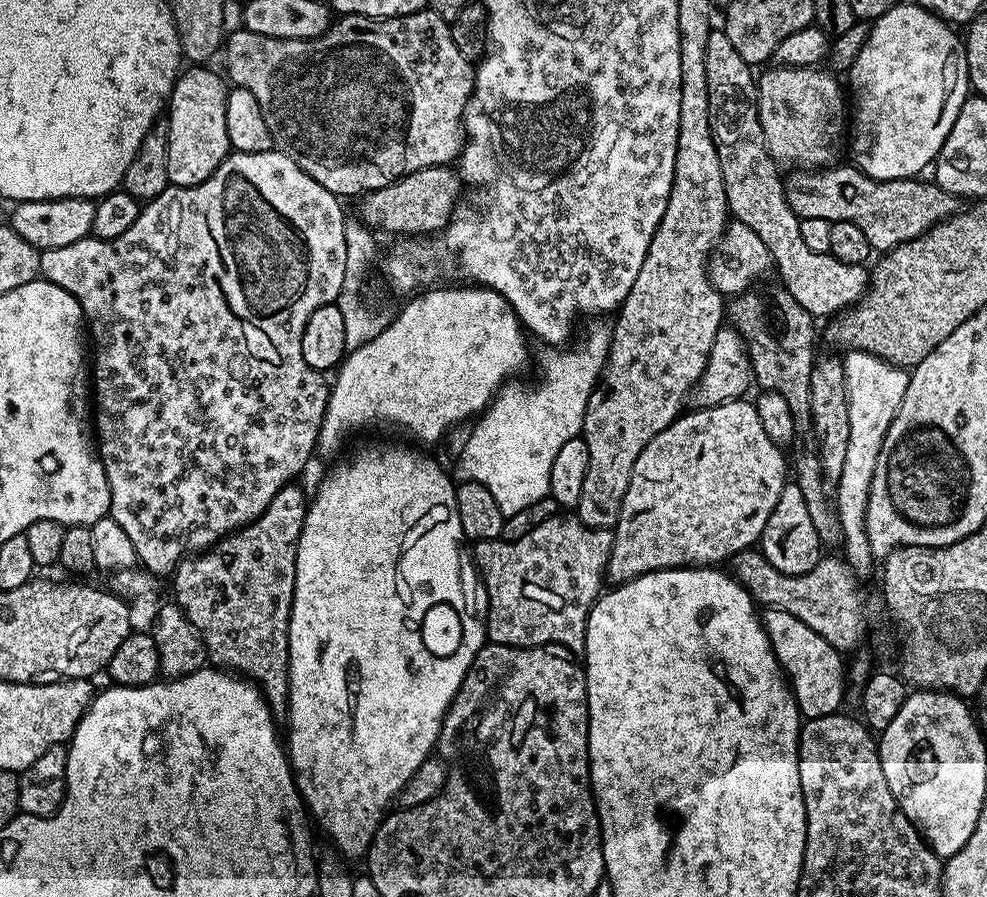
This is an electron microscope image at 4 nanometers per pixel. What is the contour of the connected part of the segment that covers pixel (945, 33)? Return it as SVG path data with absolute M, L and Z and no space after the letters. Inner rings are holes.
M897 2L894 7L890 10L886 10L886 14L882 14L878 19L874 21L874 23L869 27L868 30L868 41L864 43L862 46L862 50L858 54L858 58L852 64L850 69L850 75L852 75L852 92L850 88L850 96L856 99L856 121L851 121L850 124L850 136L852 132L853 140L852 140L852 157L850 157L851 163L855 165L855 167L859 168L861 172L864 172L870 178L874 178L875 180L910 180L921 175L920 172L924 167L931 165L933 161L935 161L936 155L942 150L942 146L946 142L946 138L950 134L950 130L954 126L954 118L958 118L958 110L962 110L962 106L964 105L965 100L968 99L970 95L970 85L968 83L968 63L966 62L966 58L964 57L964 45L962 43L961 37L956 37L957 29L953 27L949 21L942 19L941 16L936 15L936 13L930 11L929 8L923 8L919 2L912 2L912 4L904 4L904 2Z

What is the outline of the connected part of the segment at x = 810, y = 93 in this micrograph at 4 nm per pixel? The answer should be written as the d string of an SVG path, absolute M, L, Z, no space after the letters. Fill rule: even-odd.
M772 66L769 72L759 73L758 76L758 107L760 109L760 125L764 131L764 139L768 142L768 152L772 156L773 160L777 162L783 162L785 160L788 164L796 164L797 169L800 170L819 170L825 166L833 163L832 155L836 152L836 147L840 144L840 135L845 135L846 132L846 120L844 124L844 96L846 100L846 92L840 89L840 84L831 76L833 73L820 72L819 67L815 68L786 68L783 66Z

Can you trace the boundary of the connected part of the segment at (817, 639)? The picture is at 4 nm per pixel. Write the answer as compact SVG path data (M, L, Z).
M764 608L762 619L776 660L784 669L792 694L796 698L796 704L800 707L801 717L804 720L813 720L823 716L837 715L841 711L840 703L844 700L844 680L846 684L846 664L844 668L843 662L840 661L843 660L841 653L837 652L834 646L830 646L830 642L826 642L826 638L822 638L822 634L814 634L814 630L810 630L810 626L806 626L806 622L794 618L794 614L786 614L786 610Z

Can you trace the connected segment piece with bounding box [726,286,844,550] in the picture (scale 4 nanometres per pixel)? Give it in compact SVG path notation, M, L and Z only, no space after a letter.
M776 286L773 292L768 292L765 296L759 296L756 290L741 292L727 305L726 316L730 321L731 327L736 329L748 349L748 359L752 361L752 375L755 383L766 392L782 394L786 398L786 403L790 405L790 414L794 417L794 434L796 435L791 442L790 472L794 477L794 482L798 490L802 490L802 498L806 498L806 510L810 510L810 518L814 522L814 530L818 530L818 538L821 545L828 550L836 550L844 543L842 534L842 522L838 518L836 501L829 485L822 474L822 458L818 455L818 442L812 433L812 415L810 414L810 374L812 365L818 359L816 352L816 336L818 340L818 328L814 325L814 318L794 298L789 292L784 291L783 287Z

